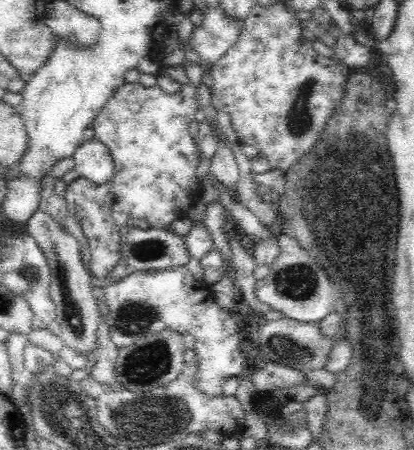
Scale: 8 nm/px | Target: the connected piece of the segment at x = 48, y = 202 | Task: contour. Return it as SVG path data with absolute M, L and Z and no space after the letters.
M47 174L42 181L40 209L47 213L53 220L61 224L69 234L73 234L79 242L79 255L85 268L90 267L90 251L87 238L82 232L81 225L69 214L64 198L66 183L61 179Z

